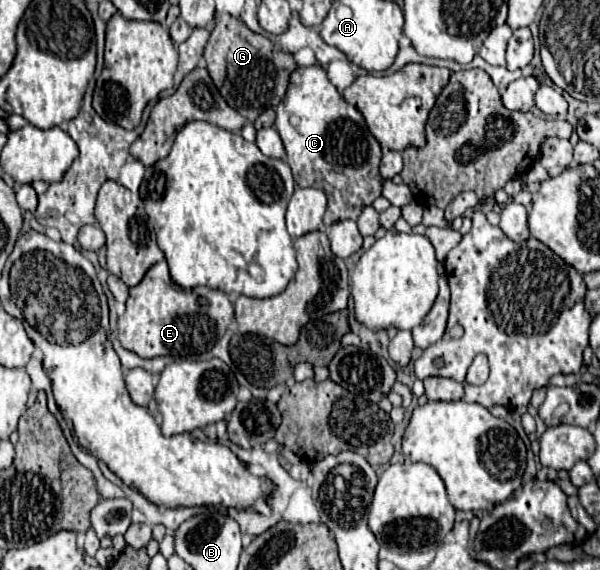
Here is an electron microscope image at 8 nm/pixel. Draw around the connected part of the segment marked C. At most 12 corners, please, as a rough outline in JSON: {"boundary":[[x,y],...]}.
{"boundary":[[320,64],[276,106],[296,184],[326,226],[380,196],[380,144]]}

